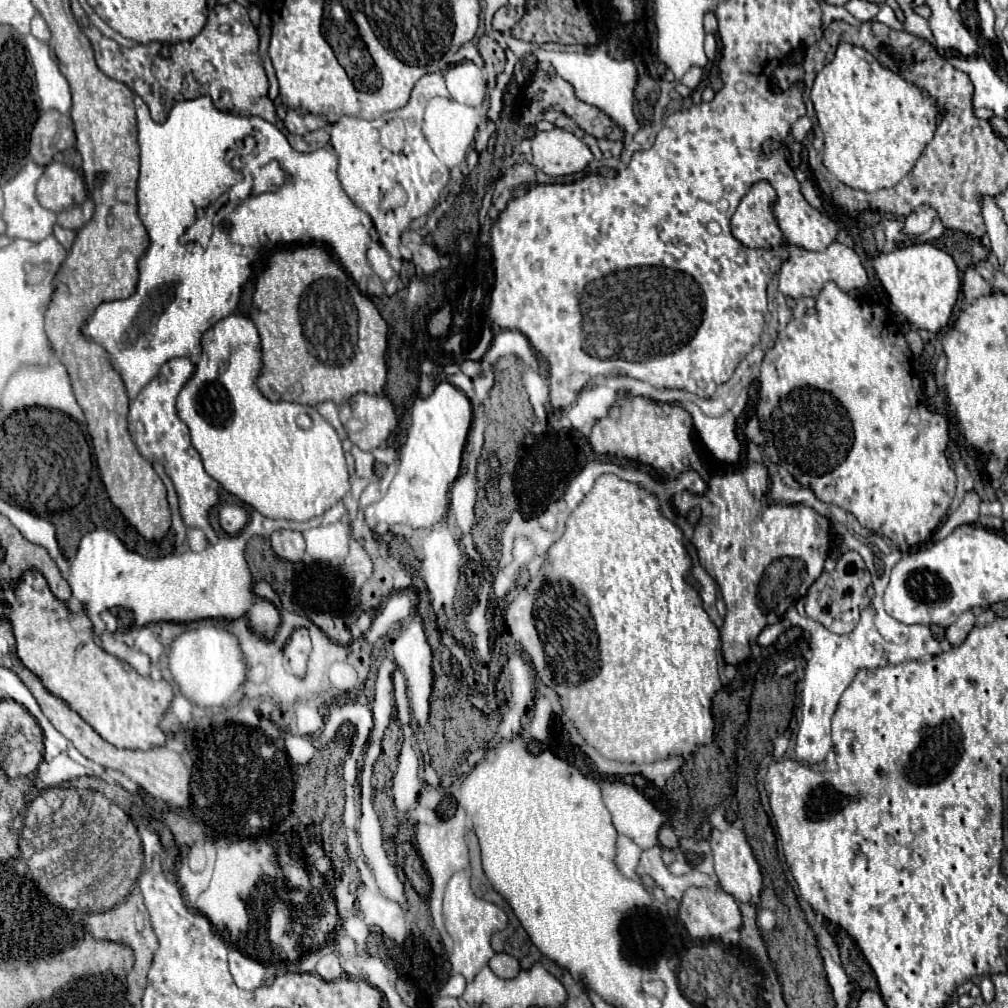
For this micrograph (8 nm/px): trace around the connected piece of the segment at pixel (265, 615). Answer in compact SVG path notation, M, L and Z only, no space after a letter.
M254 599L248 615L250 627L254 627L254 631L262 631L262 635L274 635L278 627L278 609L272 603L262 603L262 599Z

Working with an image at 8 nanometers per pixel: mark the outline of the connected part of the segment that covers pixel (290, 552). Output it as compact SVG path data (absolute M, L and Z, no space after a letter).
M274 531L270 545L274 553L286 561L300 561L304 555L304 537L298 531Z

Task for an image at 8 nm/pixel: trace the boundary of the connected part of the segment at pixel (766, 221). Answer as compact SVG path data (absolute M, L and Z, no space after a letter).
M768 181L752 185L734 213L734 237L749 248L773 248L782 243L782 233L774 223L772 201L776 191Z

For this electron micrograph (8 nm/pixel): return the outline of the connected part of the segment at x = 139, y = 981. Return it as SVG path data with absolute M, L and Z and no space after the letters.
M134 889L128 899L124 903L120 903L118 907L112 907L110 911L104 911L104 913L94 913L88 917L86 921L86 927L88 927L88 933L94 937L94 939L102 939L102 941L114 941L114 943L122 943L126 947L130 947L134 951L134 967L130 969L130 973L126 975L126 999L130 1001L132 1007L138 1007L140 1005L140 999L142 999L142 993L146 989L146 973L152 965L152 959L154 959L154 953L158 949L158 941L156 941L156 935L154 935L154 929L150 927L150 919L146 915L146 907L142 903L142 895L138 895L138 891Z

